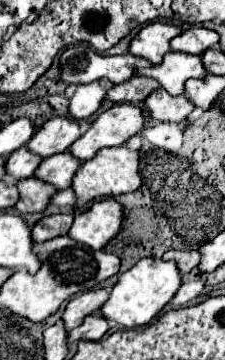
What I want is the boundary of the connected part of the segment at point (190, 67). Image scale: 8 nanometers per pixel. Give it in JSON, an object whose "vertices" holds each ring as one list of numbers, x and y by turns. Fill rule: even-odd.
{"vertices":[[168,52,164,56,164,62,150,68,140,68,136,74,150,76,160,82,160,86,170,96,184,94,184,84,190,78,204,78,206,68,202,64,202,56,184,54,184,52]]}

